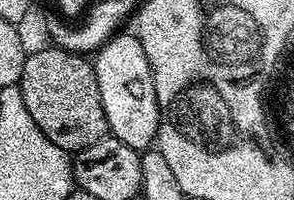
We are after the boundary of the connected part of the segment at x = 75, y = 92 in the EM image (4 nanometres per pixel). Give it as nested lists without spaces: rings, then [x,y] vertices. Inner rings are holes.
[[[46,45],[43,51],[31,50],[24,61],[20,86],[32,121],[40,125],[44,137],[48,137],[52,145],[60,145],[67,153],[77,153],[107,138],[104,105],[96,85],[94,64],[85,54],[68,52],[53,45]]]

